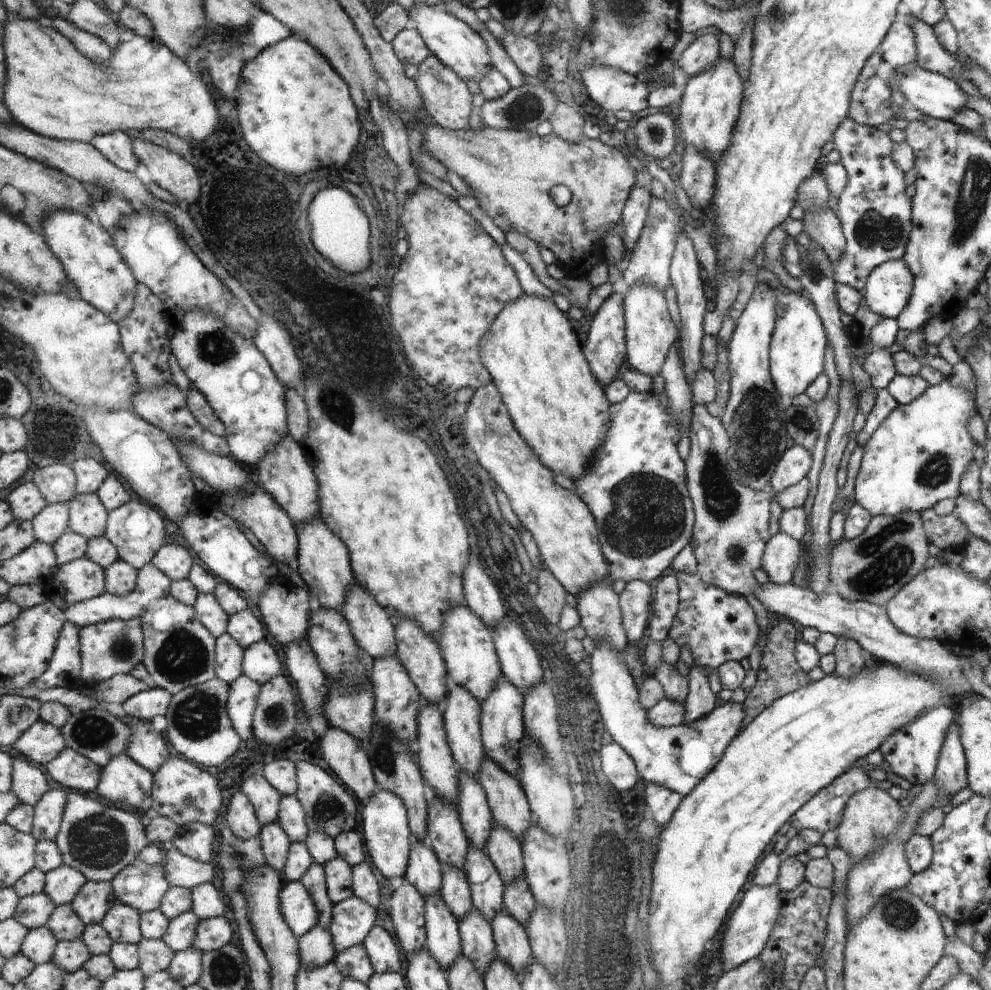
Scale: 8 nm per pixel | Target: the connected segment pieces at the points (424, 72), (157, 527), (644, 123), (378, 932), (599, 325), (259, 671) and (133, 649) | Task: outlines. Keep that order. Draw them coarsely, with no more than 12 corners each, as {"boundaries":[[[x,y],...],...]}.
{"boundaries":[[[434,54],[414,82],[436,125],[468,129],[472,94]],[[140,500],[110,512],[107,538],[141,570],[166,545],[158,508]],[[660,112],[632,123],[636,145],[655,161],[668,158],[677,138]],[[384,928],[363,946],[375,972],[399,973],[400,950]],[[623,295],[592,318],[584,356],[604,387],[626,356]],[[266,639],[248,646],[243,675],[261,686],[283,673]],[[142,619],[83,628],[83,681],[144,663]]]}

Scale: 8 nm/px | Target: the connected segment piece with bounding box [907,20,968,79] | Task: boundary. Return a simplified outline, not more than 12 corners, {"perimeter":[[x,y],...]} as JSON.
{"perimeter":[[907,22],[915,32],[918,66],[953,78],[968,72],[939,43],[933,28]]}

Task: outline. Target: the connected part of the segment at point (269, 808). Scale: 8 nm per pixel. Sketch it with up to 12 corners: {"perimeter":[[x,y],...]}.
{"perimeter":[[262,774],[242,782],[261,826],[278,820],[282,794]]}

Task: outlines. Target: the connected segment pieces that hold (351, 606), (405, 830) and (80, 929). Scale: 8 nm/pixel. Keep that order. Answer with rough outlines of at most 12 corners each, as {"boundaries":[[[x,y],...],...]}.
{"boundaries":[[[354,582],[339,611],[370,657],[395,655],[386,608]],[[382,789],[363,803],[360,830],[372,862],[392,883],[410,863],[403,800]],[[75,904],[58,905],[48,926],[60,941],[84,937]]]}

